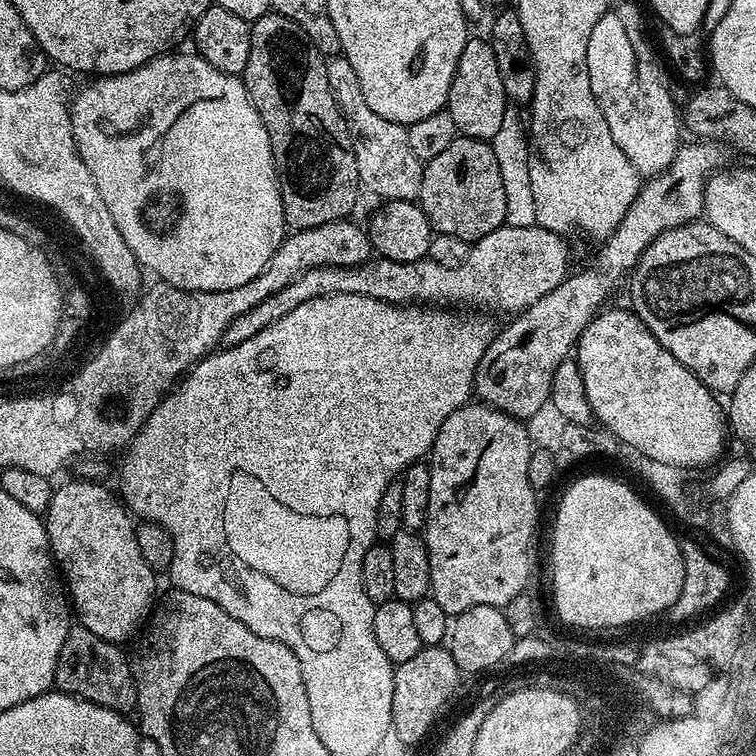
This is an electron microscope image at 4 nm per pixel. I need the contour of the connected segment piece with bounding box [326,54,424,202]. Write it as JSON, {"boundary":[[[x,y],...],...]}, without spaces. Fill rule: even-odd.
{"boundary":[[[342,54],[327,61],[326,78],[330,78],[330,94],[334,94],[334,102],[338,102],[338,110],[346,122],[348,133],[352,136],[354,162],[358,162],[361,185],[365,189],[369,188],[374,195],[381,196],[380,200],[384,202],[415,201],[422,190],[424,164],[414,158],[407,127],[390,118],[382,118],[382,114],[374,114],[374,110],[366,106],[366,98],[362,98],[362,85],[358,82],[358,73]]]}

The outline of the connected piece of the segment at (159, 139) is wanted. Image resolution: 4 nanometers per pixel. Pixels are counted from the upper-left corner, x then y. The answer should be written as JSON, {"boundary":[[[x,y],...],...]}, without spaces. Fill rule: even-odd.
{"boundary":[[[169,51],[167,54],[155,56],[150,62],[138,66],[129,72],[123,72],[117,76],[100,76],[93,84],[88,84],[80,93],[73,95],[70,100],[70,111],[72,113],[72,133],[76,138],[76,148],[80,151],[80,157],[84,162],[90,174],[97,177],[102,200],[106,202],[106,210],[112,211],[116,223],[119,224],[118,234],[130,246],[130,250],[136,255],[139,263],[145,269],[155,268],[164,273],[165,283],[173,284],[176,288],[185,288],[191,292],[217,292],[218,290],[234,290],[234,286],[246,286],[258,274],[266,271],[268,264],[274,258],[274,254],[280,249],[286,235],[286,225],[284,222],[284,211],[282,210],[282,198],[280,197],[280,179],[276,177],[276,163],[272,157],[272,147],[270,138],[266,134],[266,126],[254,106],[254,102],[248,97],[248,91],[240,76],[231,76],[206,62],[200,56],[188,52]],[[157,191],[169,194],[179,193],[181,204],[186,210],[196,210],[196,228],[190,226],[184,232],[176,231],[171,236],[196,236],[196,248],[176,248],[174,250],[160,250],[154,252],[156,248],[142,248],[142,220],[140,217],[140,207],[144,201]]]}

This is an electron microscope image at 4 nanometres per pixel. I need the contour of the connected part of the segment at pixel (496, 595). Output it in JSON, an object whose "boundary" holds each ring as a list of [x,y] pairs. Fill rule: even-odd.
{"boundary":[[[469,402],[464,407],[454,410],[454,414],[450,414],[450,418],[442,422],[442,430],[438,430],[430,453],[430,502],[428,517],[422,529],[422,537],[429,554],[430,596],[438,602],[438,606],[442,606],[442,610],[452,614],[465,612],[474,606],[494,606],[503,609],[512,598],[529,587],[528,579],[536,568],[536,527],[540,524],[540,512],[536,509],[538,492],[530,482],[530,458],[533,451],[534,443],[527,427],[512,416],[507,416],[505,412],[499,412],[497,408],[490,408],[486,404]]]}

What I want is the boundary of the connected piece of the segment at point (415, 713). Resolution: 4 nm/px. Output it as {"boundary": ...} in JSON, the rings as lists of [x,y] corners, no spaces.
{"boundary":[[[444,646],[421,647],[410,662],[402,662],[394,668],[394,702],[392,703],[392,732],[404,744],[412,744],[416,736],[424,740],[436,724],[440,711],[456,692],[462,673],[454,662],[451,651]]]}

